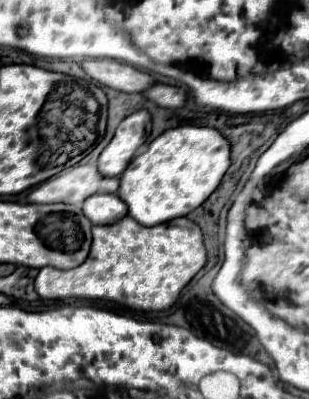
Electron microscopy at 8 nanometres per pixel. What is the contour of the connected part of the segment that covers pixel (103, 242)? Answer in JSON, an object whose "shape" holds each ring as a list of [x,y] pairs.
{"shape":[[[125,216],[111,226],[93,226],[89,258],[77,268],[41,268],[37,274],[37,294],[43,300],[72,297],[109,300],[141,312],[159,312],[177,302],[181,290],[205,266],[205,262],[203,234],[189,218],[175,218],[157,226],[141,226]]]}

